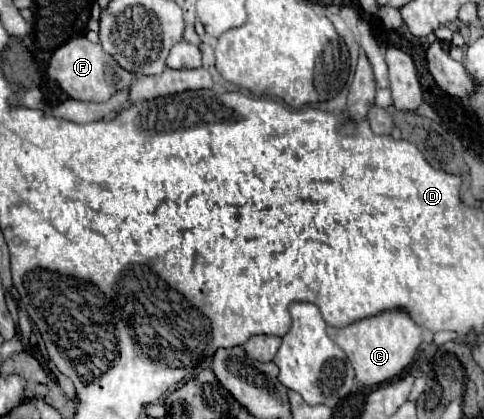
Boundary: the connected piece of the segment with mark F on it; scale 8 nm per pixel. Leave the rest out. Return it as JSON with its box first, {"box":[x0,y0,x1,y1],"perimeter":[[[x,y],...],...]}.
{"box":[46,36,136,102],"perimeter":[[[86,36],[70,38],[52,52],[50,62],[46,66],[46,76],[48,80],[56,82],[70,98],[84,102],[106,102],[112,94],[116,94],[118,88],[128,90],[136,80],[136,74],[124,70],[110,54],[102,50],[100,44],[90,42]]]}

